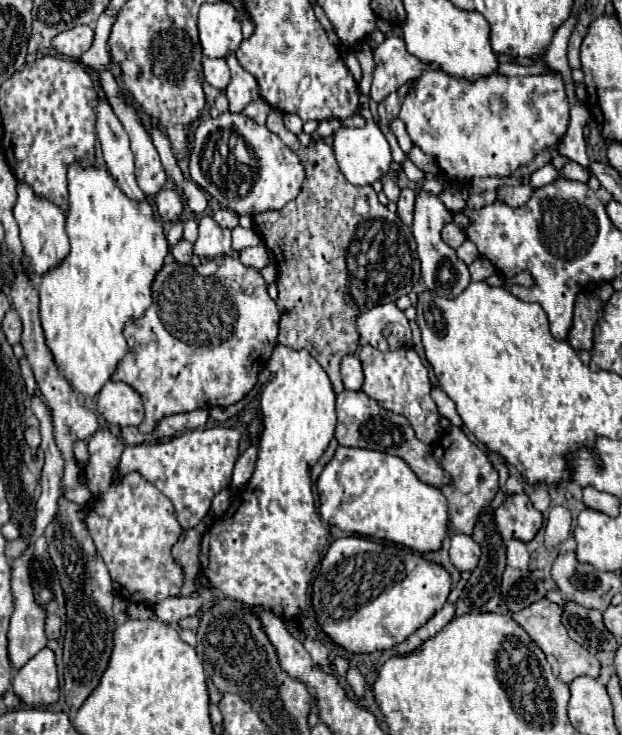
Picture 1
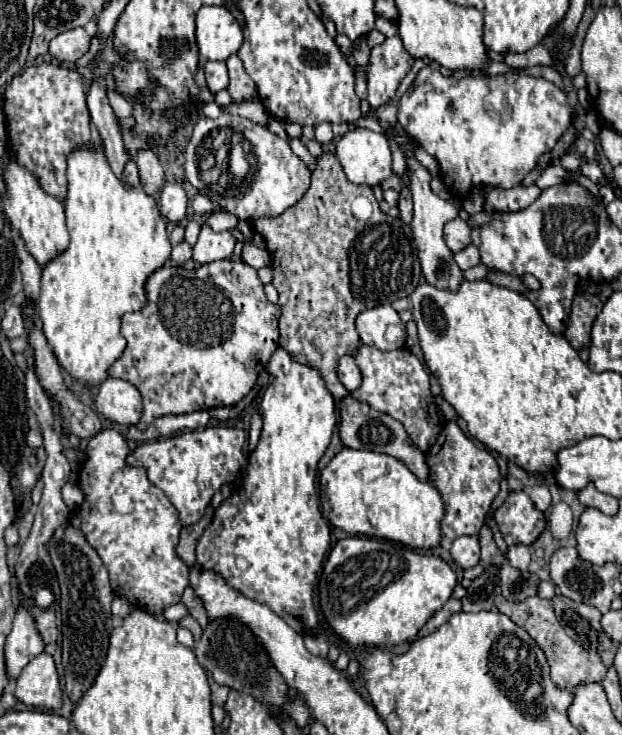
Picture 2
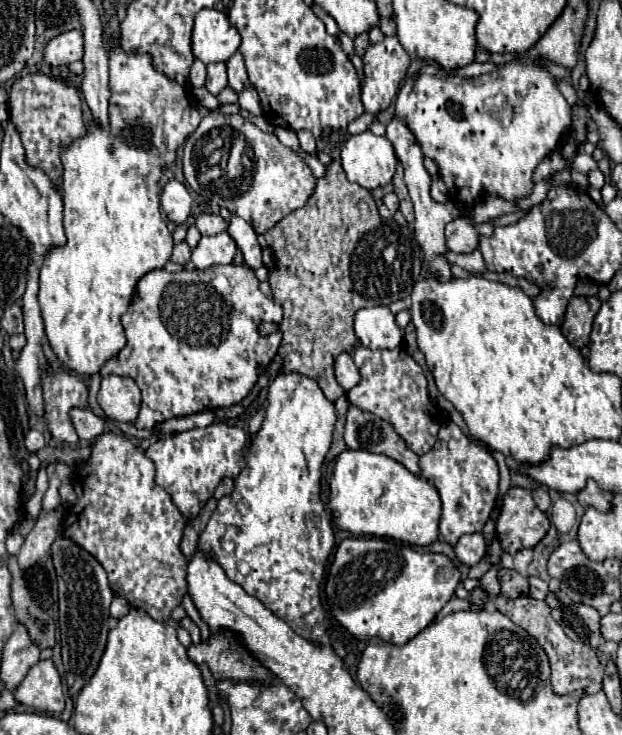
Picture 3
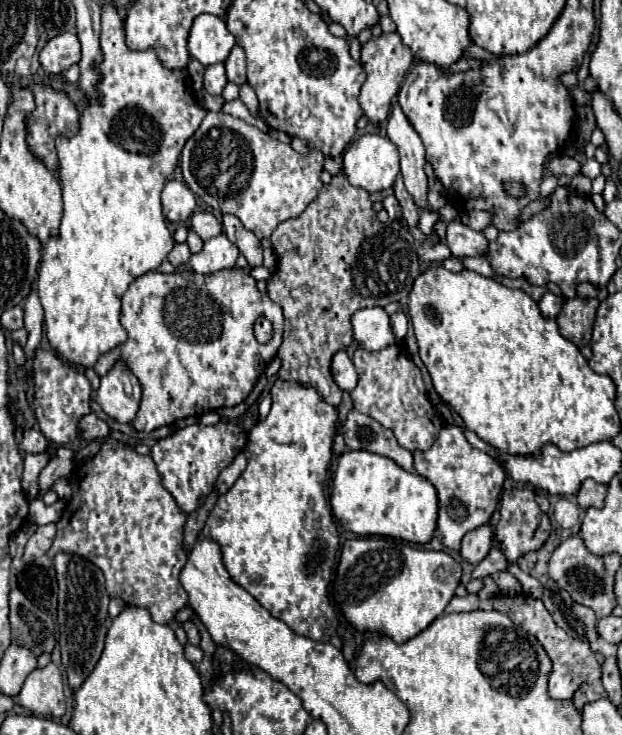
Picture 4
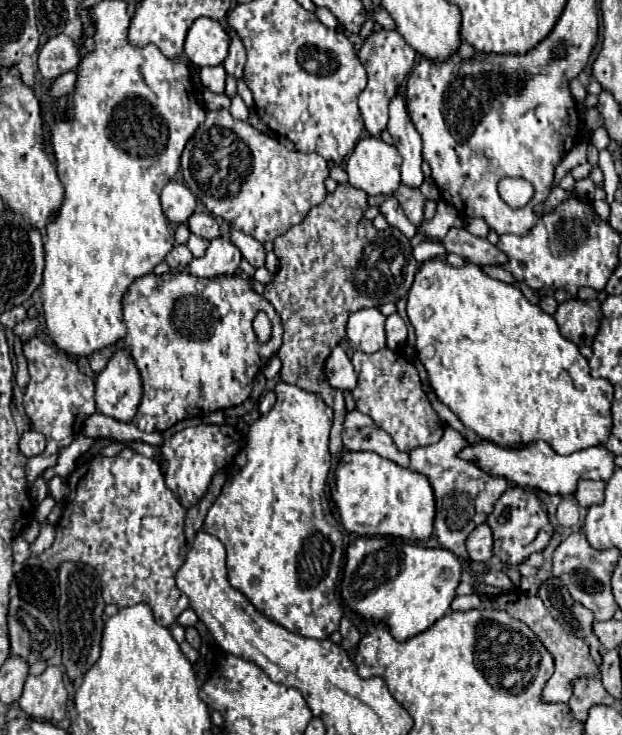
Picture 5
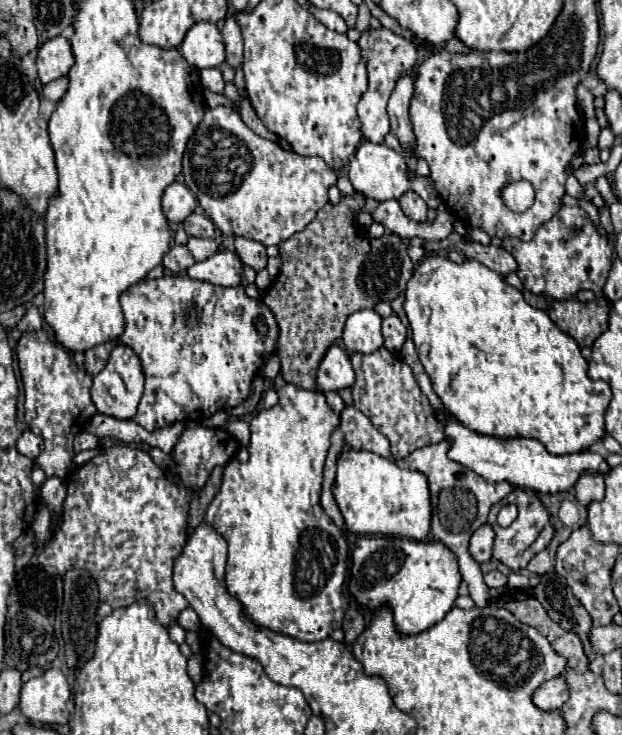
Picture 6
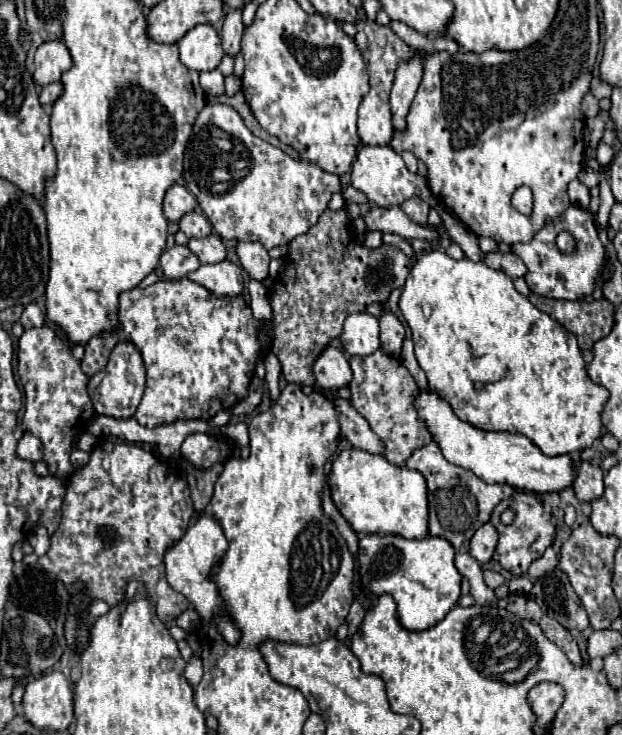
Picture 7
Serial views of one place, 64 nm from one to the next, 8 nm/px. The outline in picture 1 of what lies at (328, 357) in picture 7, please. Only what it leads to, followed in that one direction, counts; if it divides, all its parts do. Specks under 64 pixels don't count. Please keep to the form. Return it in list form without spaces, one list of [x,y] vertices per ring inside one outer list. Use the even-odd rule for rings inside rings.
[[[350,354],[342,360],[340,364],[340,370],[342,370],[342,380],[344,380],[344,386],[348,390],[360,390],[362,384],[364,384],[364,372],[362,372],[362,364],[358,360],[358,356]]]

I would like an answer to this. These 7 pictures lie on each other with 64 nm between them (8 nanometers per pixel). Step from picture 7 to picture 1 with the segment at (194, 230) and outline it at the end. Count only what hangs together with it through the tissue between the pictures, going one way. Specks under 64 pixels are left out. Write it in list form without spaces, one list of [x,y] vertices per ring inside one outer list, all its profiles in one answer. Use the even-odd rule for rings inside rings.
[[[222,208],[222,210],[214,212],[212,216],[214,216],[214,220],[216,220],[222,228],[230,228],[230,230],[232,230],[232,228],[238,226],[238,214],[232,212],[232,210],[228,210],[228,208]]]

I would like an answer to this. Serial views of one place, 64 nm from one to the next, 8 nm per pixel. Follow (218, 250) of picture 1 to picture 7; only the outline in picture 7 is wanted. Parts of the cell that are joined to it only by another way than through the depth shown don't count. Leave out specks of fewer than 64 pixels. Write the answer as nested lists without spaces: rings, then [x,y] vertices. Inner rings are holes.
[[[228,258],[216,264],[202,264],[188,274],[188,280],[202,284],[216,296],[238,296],[244,290],[242,268]]]

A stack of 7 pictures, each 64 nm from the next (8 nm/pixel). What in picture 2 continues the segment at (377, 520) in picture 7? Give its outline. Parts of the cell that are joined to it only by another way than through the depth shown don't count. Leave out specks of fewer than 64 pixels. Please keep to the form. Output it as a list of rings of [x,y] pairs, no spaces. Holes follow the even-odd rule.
[[[342,448],[319,474],[319,488],[326,496],[322,511],[334,528],[342,528],[348,534],[364,534],[374,538],[386,538],[402,542],[410,548],[436,548],[440,544],[442,532],[440,522],[444,518],[444,502],[438,488],[430,482],[418,480],[404,462],[370,450]]]

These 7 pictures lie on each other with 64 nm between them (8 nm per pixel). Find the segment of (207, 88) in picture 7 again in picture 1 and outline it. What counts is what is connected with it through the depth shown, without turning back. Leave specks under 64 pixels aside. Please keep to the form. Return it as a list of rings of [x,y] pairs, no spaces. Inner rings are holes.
[[[204,58],[202,64],[204,64],[206,82],[210,86],[224,90],[230,84],[230,70],[228,70],[224,58],[216,58],[216,60],[214,58]]]

